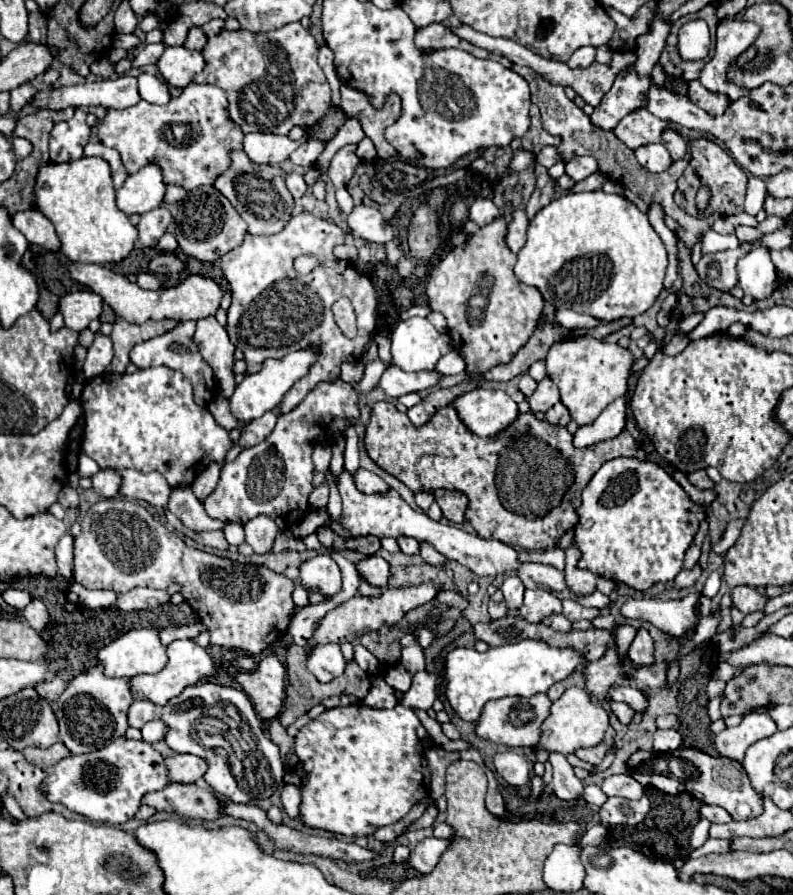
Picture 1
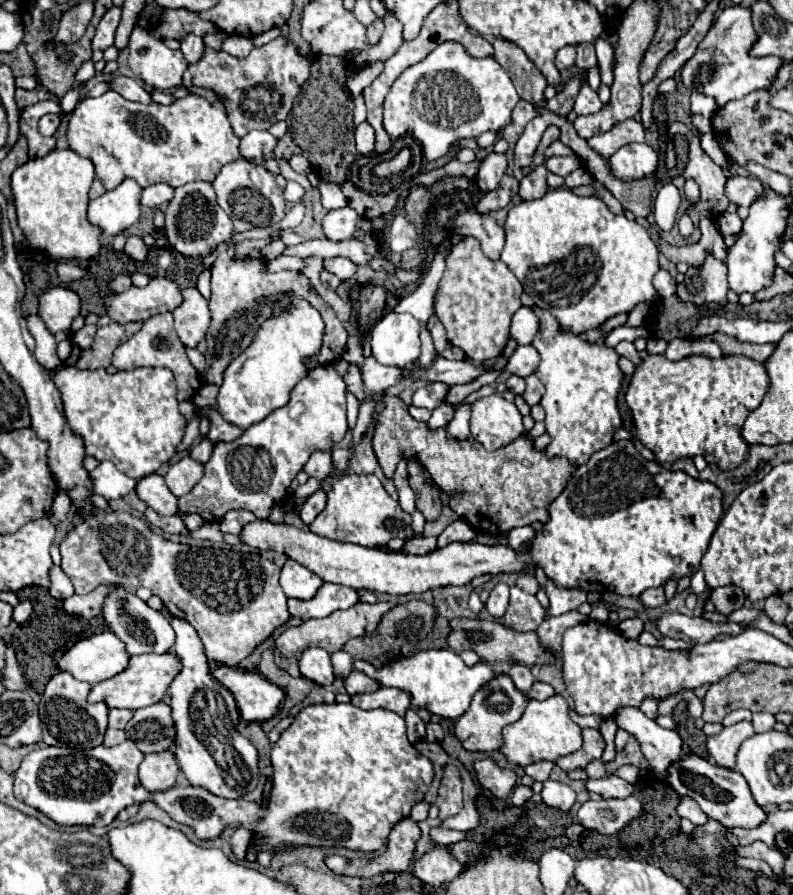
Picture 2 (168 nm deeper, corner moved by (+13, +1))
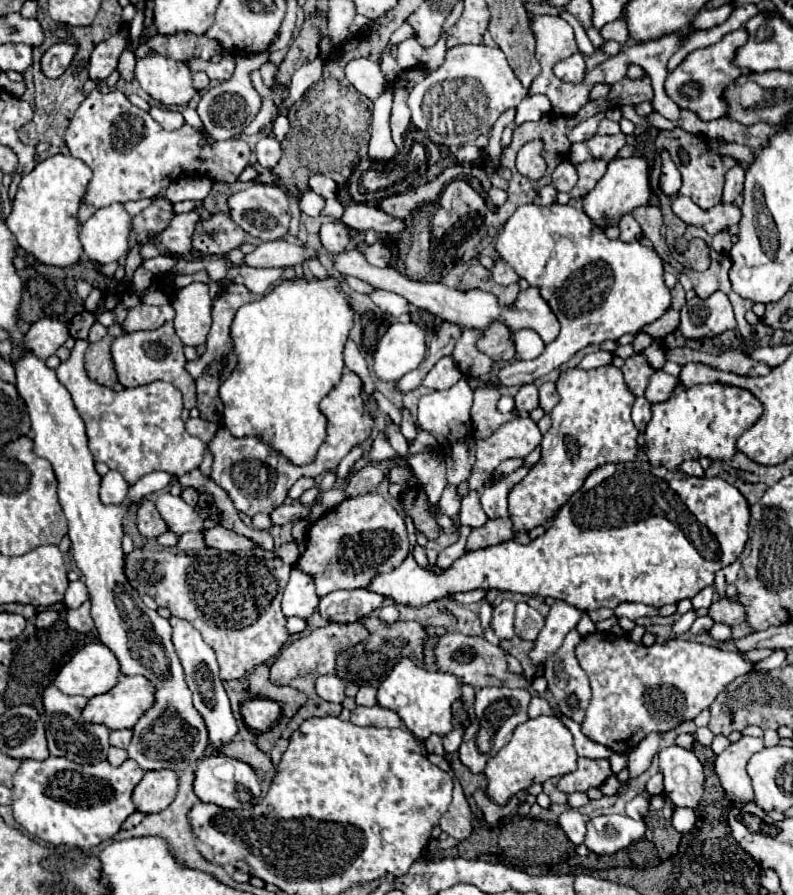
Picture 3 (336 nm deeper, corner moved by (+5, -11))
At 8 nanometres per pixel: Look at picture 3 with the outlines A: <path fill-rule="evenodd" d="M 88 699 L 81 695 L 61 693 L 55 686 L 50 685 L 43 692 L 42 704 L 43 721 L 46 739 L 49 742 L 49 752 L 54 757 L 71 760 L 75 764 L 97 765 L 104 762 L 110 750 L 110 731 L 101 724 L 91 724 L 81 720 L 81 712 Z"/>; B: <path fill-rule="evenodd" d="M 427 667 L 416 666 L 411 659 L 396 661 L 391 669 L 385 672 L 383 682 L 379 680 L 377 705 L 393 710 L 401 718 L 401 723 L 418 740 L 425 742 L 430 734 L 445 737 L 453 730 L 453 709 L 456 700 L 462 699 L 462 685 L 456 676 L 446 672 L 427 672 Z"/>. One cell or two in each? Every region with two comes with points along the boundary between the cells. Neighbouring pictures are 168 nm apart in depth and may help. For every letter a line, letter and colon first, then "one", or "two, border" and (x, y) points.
A: one
B: one

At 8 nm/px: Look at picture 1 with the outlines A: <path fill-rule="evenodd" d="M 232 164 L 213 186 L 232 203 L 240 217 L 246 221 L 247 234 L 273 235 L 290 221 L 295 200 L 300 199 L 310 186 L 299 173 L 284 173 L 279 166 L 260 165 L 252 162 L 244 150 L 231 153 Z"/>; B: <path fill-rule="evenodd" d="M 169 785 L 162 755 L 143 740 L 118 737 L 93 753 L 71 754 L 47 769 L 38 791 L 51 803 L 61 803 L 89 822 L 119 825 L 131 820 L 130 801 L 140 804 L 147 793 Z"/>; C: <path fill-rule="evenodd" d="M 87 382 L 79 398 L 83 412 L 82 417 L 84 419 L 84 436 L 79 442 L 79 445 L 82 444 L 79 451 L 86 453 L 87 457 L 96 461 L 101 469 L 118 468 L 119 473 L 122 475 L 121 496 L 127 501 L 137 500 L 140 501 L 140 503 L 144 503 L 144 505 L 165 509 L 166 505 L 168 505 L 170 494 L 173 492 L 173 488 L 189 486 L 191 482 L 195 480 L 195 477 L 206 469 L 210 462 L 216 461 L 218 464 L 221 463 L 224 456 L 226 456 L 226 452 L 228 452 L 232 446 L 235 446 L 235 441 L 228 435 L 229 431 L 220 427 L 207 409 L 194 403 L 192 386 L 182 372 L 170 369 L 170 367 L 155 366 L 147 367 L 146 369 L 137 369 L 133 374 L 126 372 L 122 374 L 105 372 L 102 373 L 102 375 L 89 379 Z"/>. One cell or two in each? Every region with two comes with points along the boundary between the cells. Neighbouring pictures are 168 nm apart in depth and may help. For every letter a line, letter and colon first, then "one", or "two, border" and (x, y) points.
A: two, border (287, 174), (284, 182), (295, 199)
B: one
C: two, border (119, 470), (121, 468), (133, 468), (146, 473), (158, 471), (173, 487)

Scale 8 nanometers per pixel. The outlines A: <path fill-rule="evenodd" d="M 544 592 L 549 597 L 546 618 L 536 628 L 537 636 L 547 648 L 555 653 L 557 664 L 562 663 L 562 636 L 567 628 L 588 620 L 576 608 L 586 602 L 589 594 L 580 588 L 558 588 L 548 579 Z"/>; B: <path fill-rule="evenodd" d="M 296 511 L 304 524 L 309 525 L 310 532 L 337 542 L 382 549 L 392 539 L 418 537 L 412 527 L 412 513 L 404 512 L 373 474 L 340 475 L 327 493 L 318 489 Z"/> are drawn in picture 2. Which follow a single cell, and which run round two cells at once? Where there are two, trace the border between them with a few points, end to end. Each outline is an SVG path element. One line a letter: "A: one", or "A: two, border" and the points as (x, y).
A: two, border (575, 610), (569, 610), (559, 615), (547, 615)
B: two, border (326, 493), (324, 507), (310, 525)

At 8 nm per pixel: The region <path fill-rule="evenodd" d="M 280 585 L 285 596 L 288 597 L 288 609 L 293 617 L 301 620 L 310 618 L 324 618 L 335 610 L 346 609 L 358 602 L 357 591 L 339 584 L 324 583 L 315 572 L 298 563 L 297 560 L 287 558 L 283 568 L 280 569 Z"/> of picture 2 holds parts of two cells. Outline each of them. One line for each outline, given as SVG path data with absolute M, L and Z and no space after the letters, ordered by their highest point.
M287 558L280 569L280 585L285 596L301 600L312 600L319 593L324 581L297 560Z
M323 583L319 593L312 600L288 599L288 609L293 617L301 620L324 618L335 610L350 608L358 602L357 591L339 584Z

